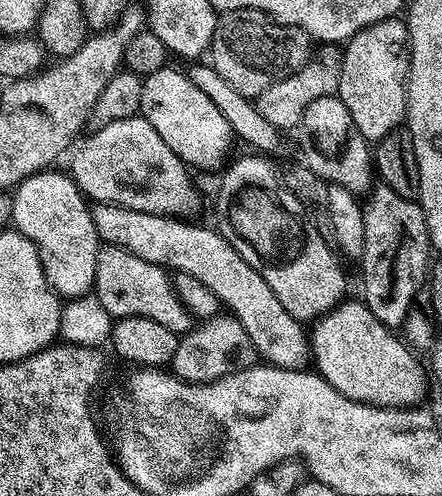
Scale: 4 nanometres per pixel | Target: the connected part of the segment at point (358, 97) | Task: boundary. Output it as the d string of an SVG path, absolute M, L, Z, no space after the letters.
M396 17L377 21L361 29L343 47L341 85L338 98L349 109L353 125L363 138L378 141L404 122L407 113L407 70L411 67L411 49L407 25Z

